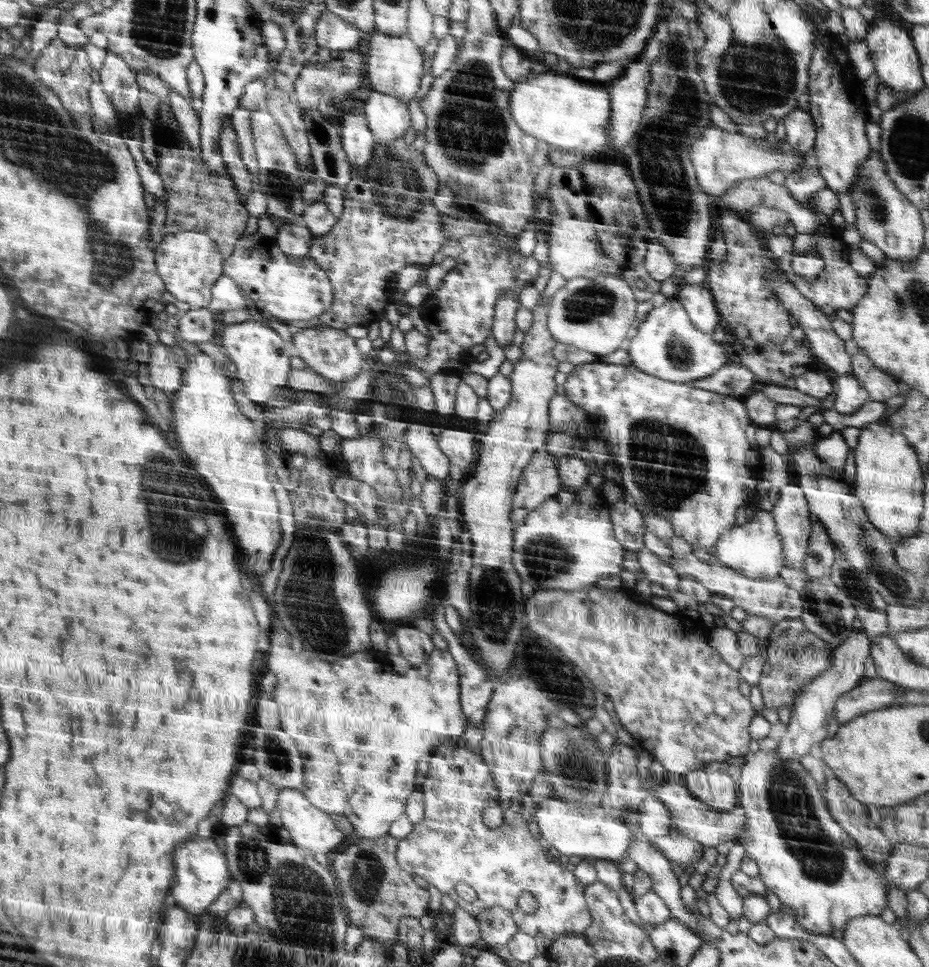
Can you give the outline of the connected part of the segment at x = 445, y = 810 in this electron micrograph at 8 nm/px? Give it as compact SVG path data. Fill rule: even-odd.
M462 743L454 746L440 746L440 748L437 749L438 752L434 751L434 754L429 758L429 771L426 780L423 782L422 786L420 786L425 802L424 818L413 825L413 829L410 831L410 834L397 844L396 857L400 868L408 874L421 876L426 880L426 882L428 882L428 884L432 884L434 888L438 888L443 895L449 896L454 900L460 909L464 909L475 918L479 915L479 912L482 912L483 910L492 909L492 907L500 907L502 909L509 910L512 920L516 923L519 931L525 932L533 937L538 934L539 936L546 936L546 938L557 939L562 936L573 935L588 930L589 926L593 922L593 917L589 912L589 906L586 905L585 890L587 884L580 884L580 882L578 882L578 878L573 875L573 872L564 868L565 858L558 856L549 849L548 844L544 842L542 838L538 839L538 836L534 836L534 832L530 832L531 820L526 820L526 816L523 816L522 813L516 813L512 812L510 809L506 809L504 813L504 822L497 829L490 829L482 822L482 811L484 808L499 806L500 804L500 800L498 799L498 789L496 789L496 783L494 783L494 779L492 779L489 764L486 764L486 761L482 760L480 754L470 752L470 750L468 750L468 748L466 748ZM458 882L466 882L466 884L476 892L477 900L475 903L467 903L456 894L455 888ZM523 892L529 892L532 894L532 897L538 901L538 909L534 912L524 912L524 910L518 908L518 898L520 898L520 894Z

